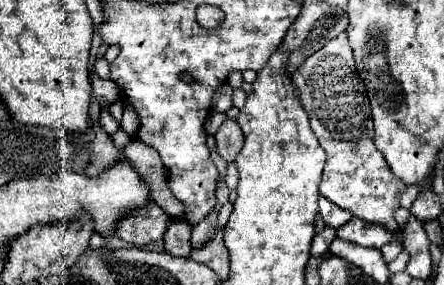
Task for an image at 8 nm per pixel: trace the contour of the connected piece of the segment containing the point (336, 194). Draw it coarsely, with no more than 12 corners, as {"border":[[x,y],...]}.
{"border":[[347,40],[291,76],[327,152],[319,192],[393,234],[403,182],[373,144]]}

